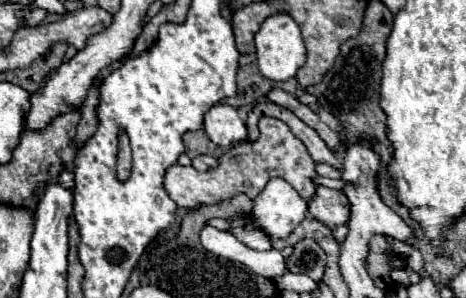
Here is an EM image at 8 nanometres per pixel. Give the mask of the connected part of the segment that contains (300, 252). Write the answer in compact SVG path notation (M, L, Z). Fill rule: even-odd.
M302 240L294 246L294 254L286 260L288 272L306 274L312 280L320 280L326 266L326 254L314 240Z

